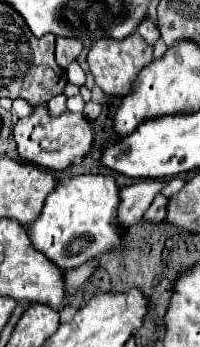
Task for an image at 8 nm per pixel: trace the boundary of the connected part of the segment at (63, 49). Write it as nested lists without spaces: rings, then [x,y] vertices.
[[[56,38],[56,64],[66,68],[82,52],[82,42],[76,38]]]

